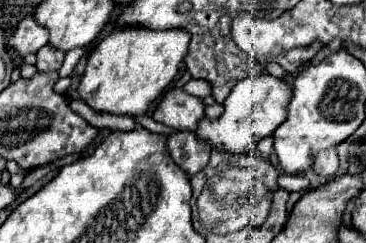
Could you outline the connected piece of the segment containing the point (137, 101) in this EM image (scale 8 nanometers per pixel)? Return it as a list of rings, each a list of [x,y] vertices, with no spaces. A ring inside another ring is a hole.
[[[120,28],[112,30],[88,56],[84,76],[78,84],[78,94],[94,112],[118,116],[142,116],[148,106],[174,80],[180,62],[188,50],[188,34],[176,30],[146,30]]]

